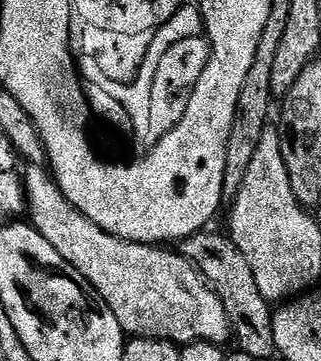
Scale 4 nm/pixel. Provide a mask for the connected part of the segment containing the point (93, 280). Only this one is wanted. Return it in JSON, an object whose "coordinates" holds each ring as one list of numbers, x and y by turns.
{"coordinates":[[25,166,22,182,26,215,32,227,38,229,50,245,54,245,62,261,82,273,110,313,118,317,118,325,125,336,165,339,167,343,177,345,224,345,229,342,228,314,220,298,190,260,175,250,160,245,131,243,98,229,94,221,87,219,66,198,43,166]]}

